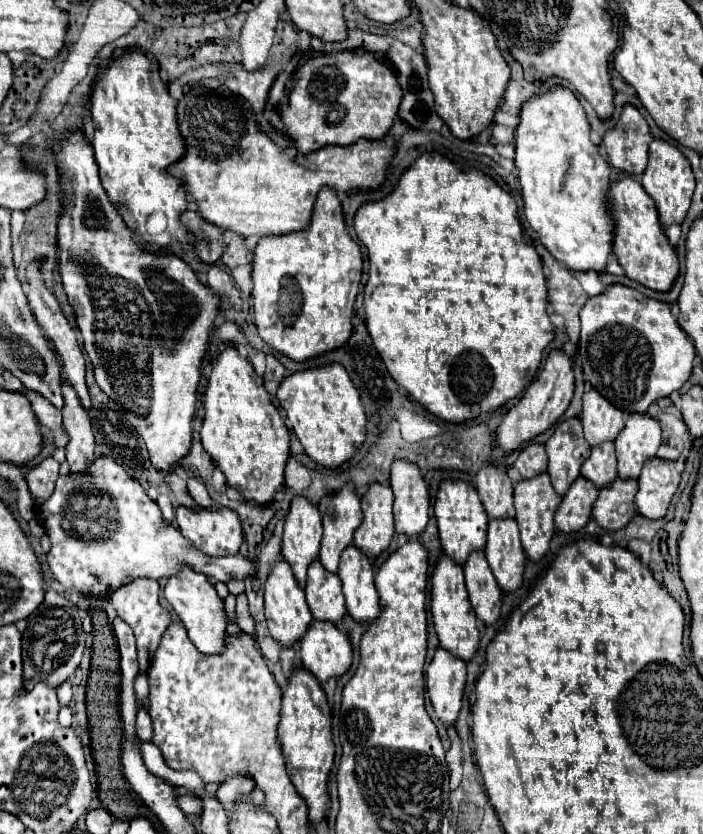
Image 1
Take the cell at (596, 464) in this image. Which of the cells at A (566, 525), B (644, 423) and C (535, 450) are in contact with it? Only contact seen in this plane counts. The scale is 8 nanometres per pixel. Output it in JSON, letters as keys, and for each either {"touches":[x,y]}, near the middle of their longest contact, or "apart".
{"A":{"touches":[590,482]},"B":{"touches":[616,458]},"C":"apart"}

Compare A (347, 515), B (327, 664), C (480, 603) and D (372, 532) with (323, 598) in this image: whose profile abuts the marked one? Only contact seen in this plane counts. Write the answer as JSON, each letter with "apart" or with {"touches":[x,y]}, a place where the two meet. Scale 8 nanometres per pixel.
{"A":{"touches":[325,568]},"B":{"touches":[325,621]},"C":"apart","D":"apart"}

